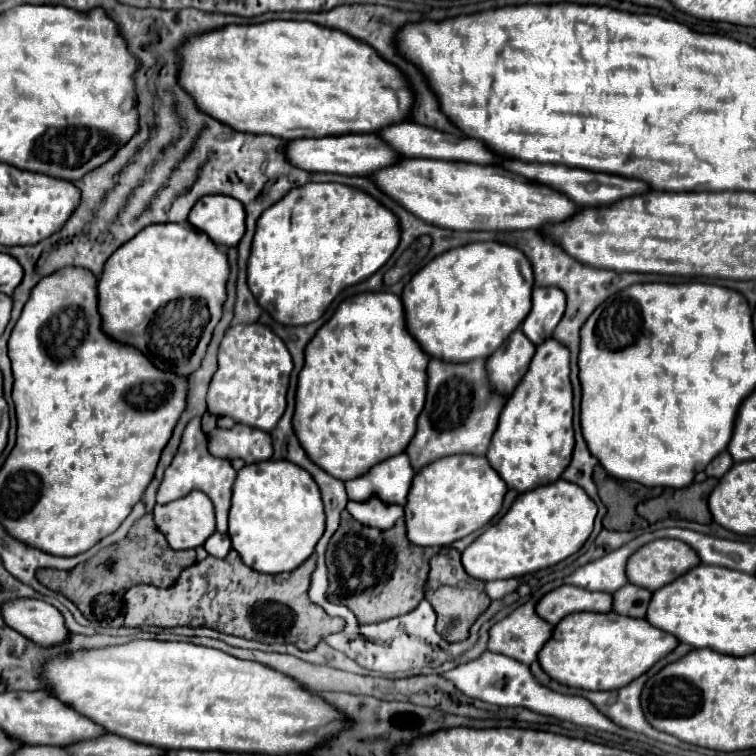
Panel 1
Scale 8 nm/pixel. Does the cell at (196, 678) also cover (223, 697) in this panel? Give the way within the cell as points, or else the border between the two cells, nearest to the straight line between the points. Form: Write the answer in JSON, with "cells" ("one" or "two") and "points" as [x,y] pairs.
{"cells":"one","points":[[210,688]]}

